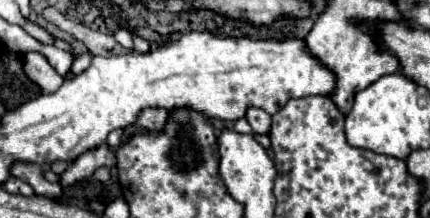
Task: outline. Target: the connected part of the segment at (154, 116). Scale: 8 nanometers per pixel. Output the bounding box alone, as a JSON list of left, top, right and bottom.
[138,108,168,132]

